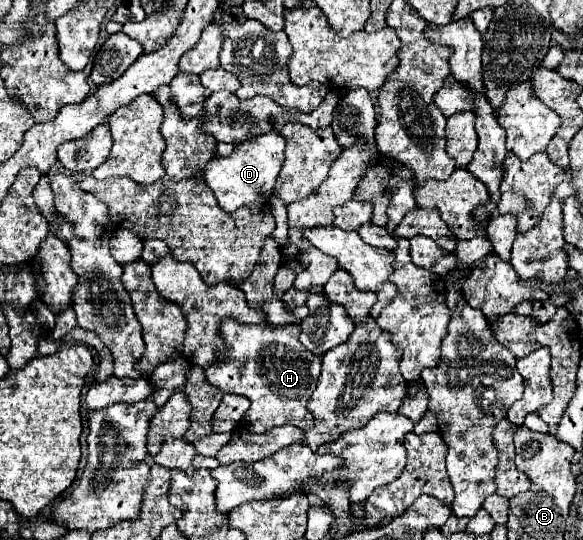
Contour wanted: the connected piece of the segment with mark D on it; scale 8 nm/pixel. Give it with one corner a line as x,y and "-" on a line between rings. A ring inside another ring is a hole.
278,131
262,133
256,139
238,143
228,157
214,157
204,169
204,181
214,191
220,207
228,213
242,205
264,201
272,195
274,181
284,163
284,137

